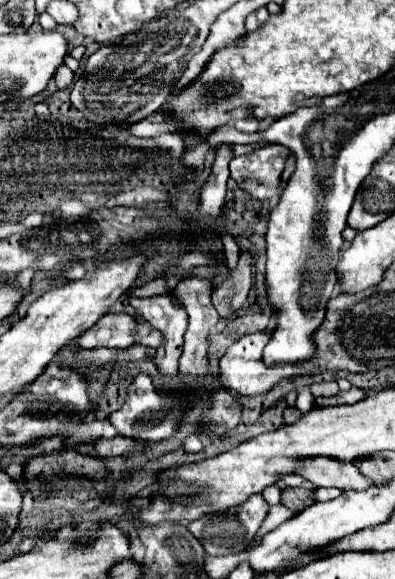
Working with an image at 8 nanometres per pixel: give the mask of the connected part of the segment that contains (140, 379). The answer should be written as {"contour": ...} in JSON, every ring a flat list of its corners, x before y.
{"contour":[[139,373,133,377,131,385,129,385,129,399,125,401,125,405,109,415,109,423,119,431,119,435,123,437,133,437,133,439,141,439,141,441,163,441,169,439,181,419,183,413,183,403,177,399,167,399,161,397,153,391,151,385,151,377,145,373]]}

